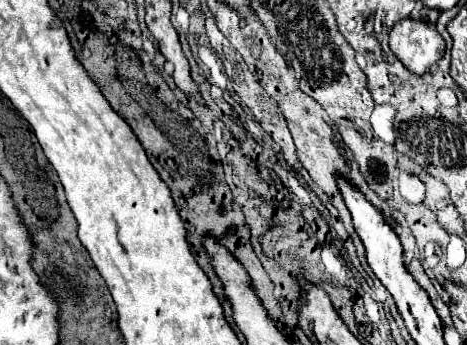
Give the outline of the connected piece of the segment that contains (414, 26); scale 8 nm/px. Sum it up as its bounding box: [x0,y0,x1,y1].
[389,18,445,76]

